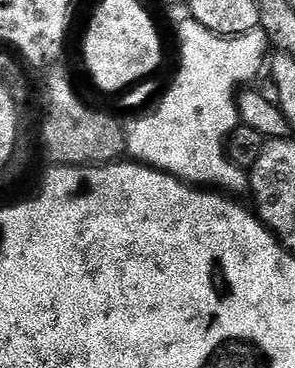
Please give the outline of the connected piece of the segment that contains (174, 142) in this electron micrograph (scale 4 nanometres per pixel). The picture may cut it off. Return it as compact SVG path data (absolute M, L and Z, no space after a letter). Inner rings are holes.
M189 16L183 18L183 22L178 26L178 46L182 49L182 59L178 62L178 75L151 114L142 114L139 118L132 119L130 123L128 121L125 123L126 154L135 162L163 170L181 182L190 183L191 186L213 188L230 196L245 195L250 189L250 179L247 171L236 165L234 159L230 157L227 142L240 125L236 95L243 84L253 83L250 81L261 70L263 73L264 63L267 61L266 50L271 49L270 40L266 37L265 30L261 28L235 38L224 38L204 28L204 24L200 24L195 18Z

